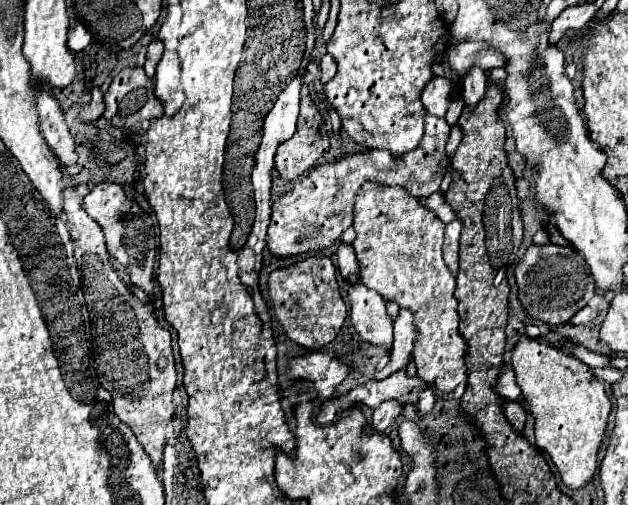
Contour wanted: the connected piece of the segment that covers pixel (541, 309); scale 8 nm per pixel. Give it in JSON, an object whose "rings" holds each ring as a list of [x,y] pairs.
{"rings":[[[530,245],[514,269],[518,295],[530,317],[548,325],[570,321],[594,297],[594,277],[586,261],[564,245]]]}

